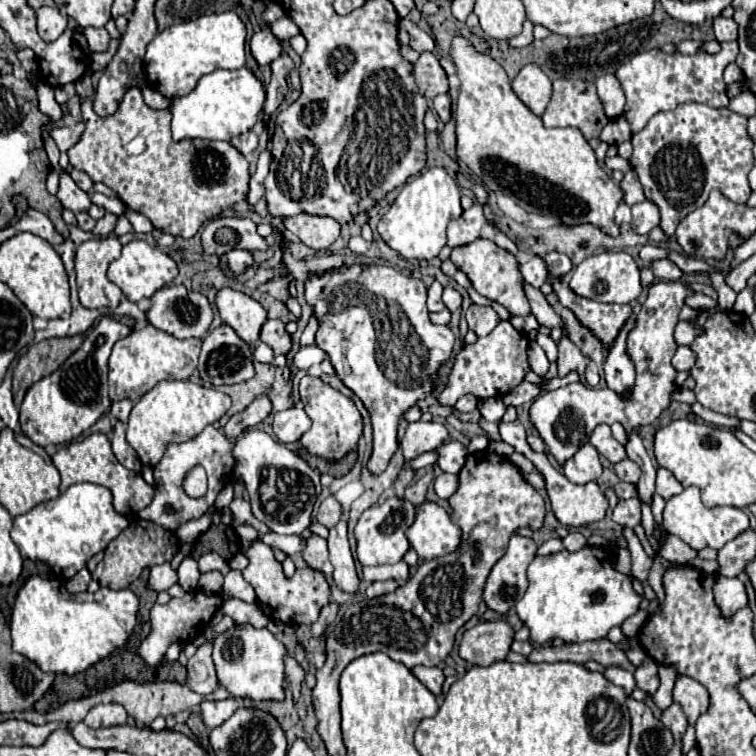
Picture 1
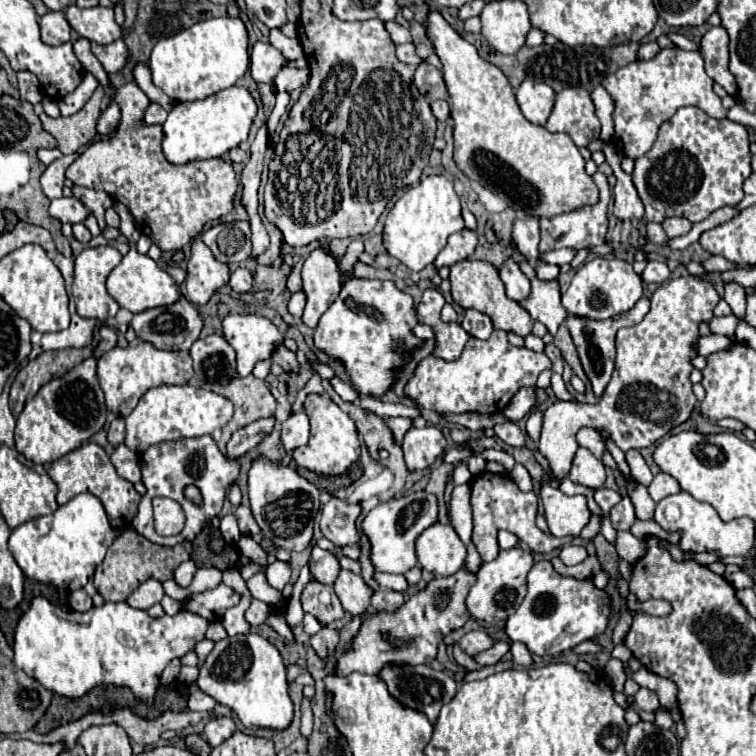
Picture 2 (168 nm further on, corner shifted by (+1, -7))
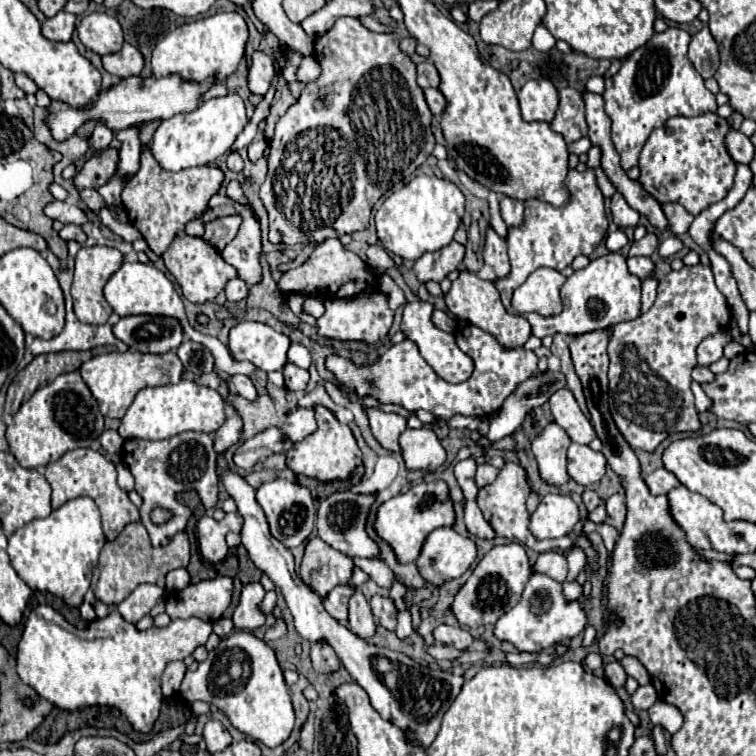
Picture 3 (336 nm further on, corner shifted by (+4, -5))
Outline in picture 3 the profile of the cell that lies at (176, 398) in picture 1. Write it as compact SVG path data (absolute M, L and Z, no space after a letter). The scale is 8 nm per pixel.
M180 380L178 384L144 388L136 394L134 402L126 410L120 422L120 436L124 440L164 440L182 432L216 432L226 420L226 400L212 388L198 386L190 380Z

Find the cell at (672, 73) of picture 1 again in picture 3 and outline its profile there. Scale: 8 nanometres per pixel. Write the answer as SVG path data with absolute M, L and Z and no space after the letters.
M668 28L662 34L654 34L650 42L636 48L622 64L616 76L606 78L606 114L612 120L612 142L620 154L622 168L638 166L642 146L650 132L660 128L670 116L696 116L716 112L716 96L706 90L704 78L696 72L688 60L690 34L680 28Z

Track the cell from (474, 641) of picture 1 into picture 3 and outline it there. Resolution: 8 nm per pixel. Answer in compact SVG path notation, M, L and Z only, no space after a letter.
M448 624L438 626L438 628L434 630L434 638L436 638L438 642L448 644L448 646L454 646L454 648L458 648L458 650L466 650L466 648L474 642L474 638L472 638L472 634L470 634L468 630L464 630L464 628L454 628L454 626L448 626Z

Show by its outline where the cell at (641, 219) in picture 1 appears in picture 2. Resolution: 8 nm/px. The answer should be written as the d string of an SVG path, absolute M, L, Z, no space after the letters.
M647 222L647 240L651 240L653 244L661 244L661 246L669 244L669 238L663 232L661 224L655 224L655 222Z

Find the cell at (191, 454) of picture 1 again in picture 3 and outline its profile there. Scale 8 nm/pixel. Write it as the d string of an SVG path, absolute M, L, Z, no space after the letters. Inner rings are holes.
M184 432L176 434L168 440L128 440L124 444L124 464L130 468L134 480L136 480L136 492L142 496L140 506L140 522L146 526L152 546L164 546L168 540L186 528L186 522L190 518L190 510L178 500L178 494L184 490L196 490L202 498L202 504L206 510L214 508L218 504L218 492L220 492L220 480L216 474L216 450L212 446L212 440L208 434L198 432ZM154 506L162 506L172 510L172 518L164 526L154 526L150 522L150 512Z

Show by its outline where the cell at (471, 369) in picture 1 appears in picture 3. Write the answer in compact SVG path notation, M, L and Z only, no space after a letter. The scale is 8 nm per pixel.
M460 324L454 332L458 340L458 348L474 360L474 372L468 380L460 384L444 382L422 358L418 346L410 340L402 340L394 344L376 364L370 368L358 368L346 358L328 356L326 368L332 370L340 382L342 392L358 392L372 394L380 402L386 404L402 404L406 410L430 410L442 422L454 414L462 416L478 416L490 418L500 410L502 402L518 388L518 384L534 378L538 374L538 356L524 348L504 348L492 334L484 332L472 324Z

